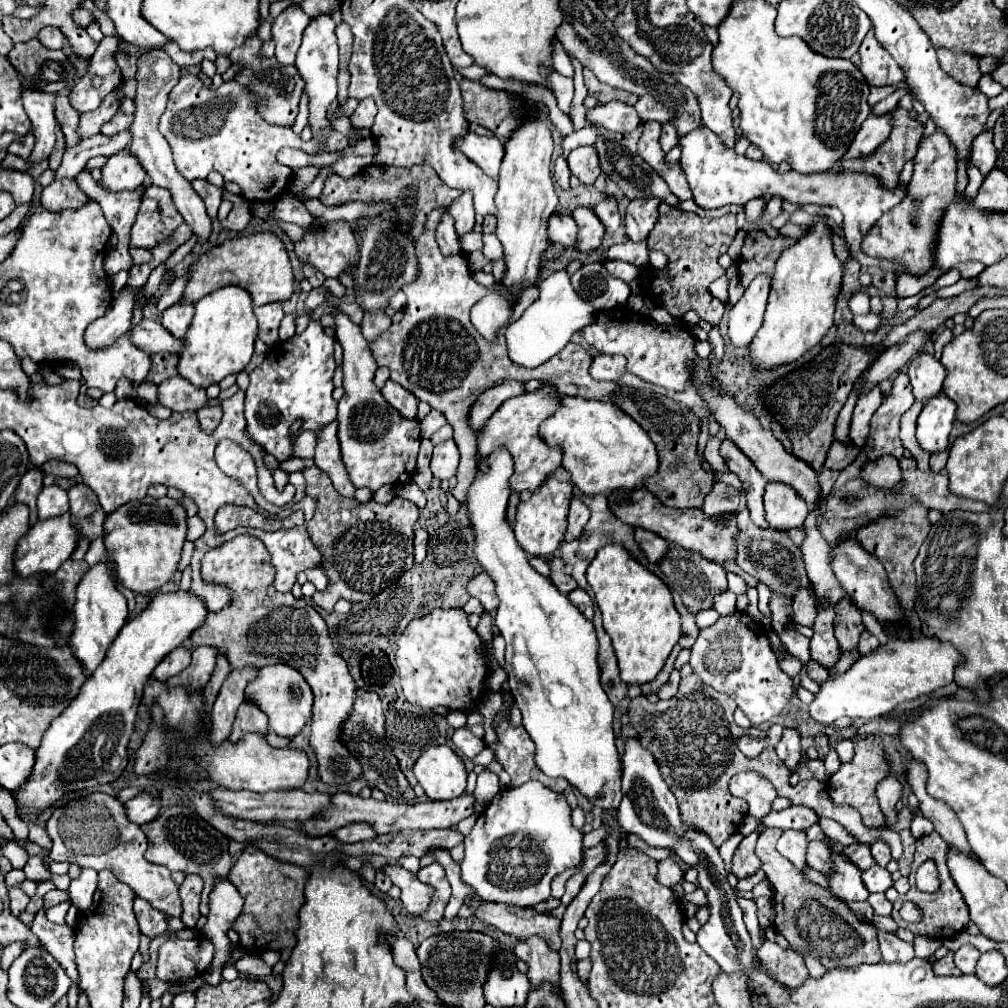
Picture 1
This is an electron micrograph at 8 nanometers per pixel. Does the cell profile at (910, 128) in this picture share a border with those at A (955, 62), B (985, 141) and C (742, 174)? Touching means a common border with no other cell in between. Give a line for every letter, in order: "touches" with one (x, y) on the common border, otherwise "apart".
A: apart
B: apart
C: touches (867, 173)

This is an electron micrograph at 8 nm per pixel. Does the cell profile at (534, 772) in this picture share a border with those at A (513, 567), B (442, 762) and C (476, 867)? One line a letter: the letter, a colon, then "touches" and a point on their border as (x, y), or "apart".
A: touches (536, 763)
B: apart
C: touches (540, 782)

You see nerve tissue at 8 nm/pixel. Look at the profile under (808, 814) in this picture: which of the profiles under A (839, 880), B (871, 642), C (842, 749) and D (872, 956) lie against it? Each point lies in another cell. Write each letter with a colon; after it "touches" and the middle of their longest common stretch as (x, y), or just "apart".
A: apart
B: apart
C: apart
D: touches (774, 827)

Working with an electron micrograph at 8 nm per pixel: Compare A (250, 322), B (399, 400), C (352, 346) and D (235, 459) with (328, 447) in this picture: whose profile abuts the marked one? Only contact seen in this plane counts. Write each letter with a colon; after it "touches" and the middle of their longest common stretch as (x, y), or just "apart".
A: apart
B: apart
C: touches (341, 455)
D: apart

